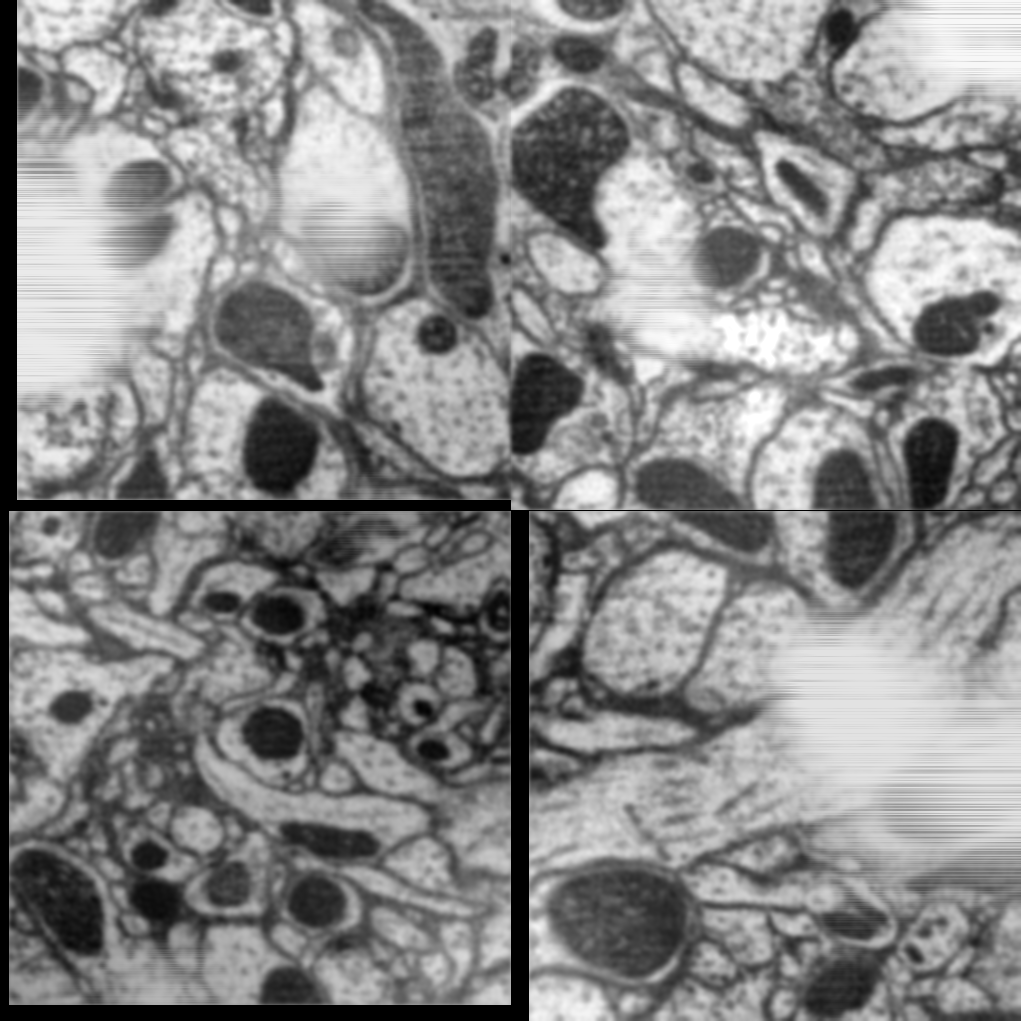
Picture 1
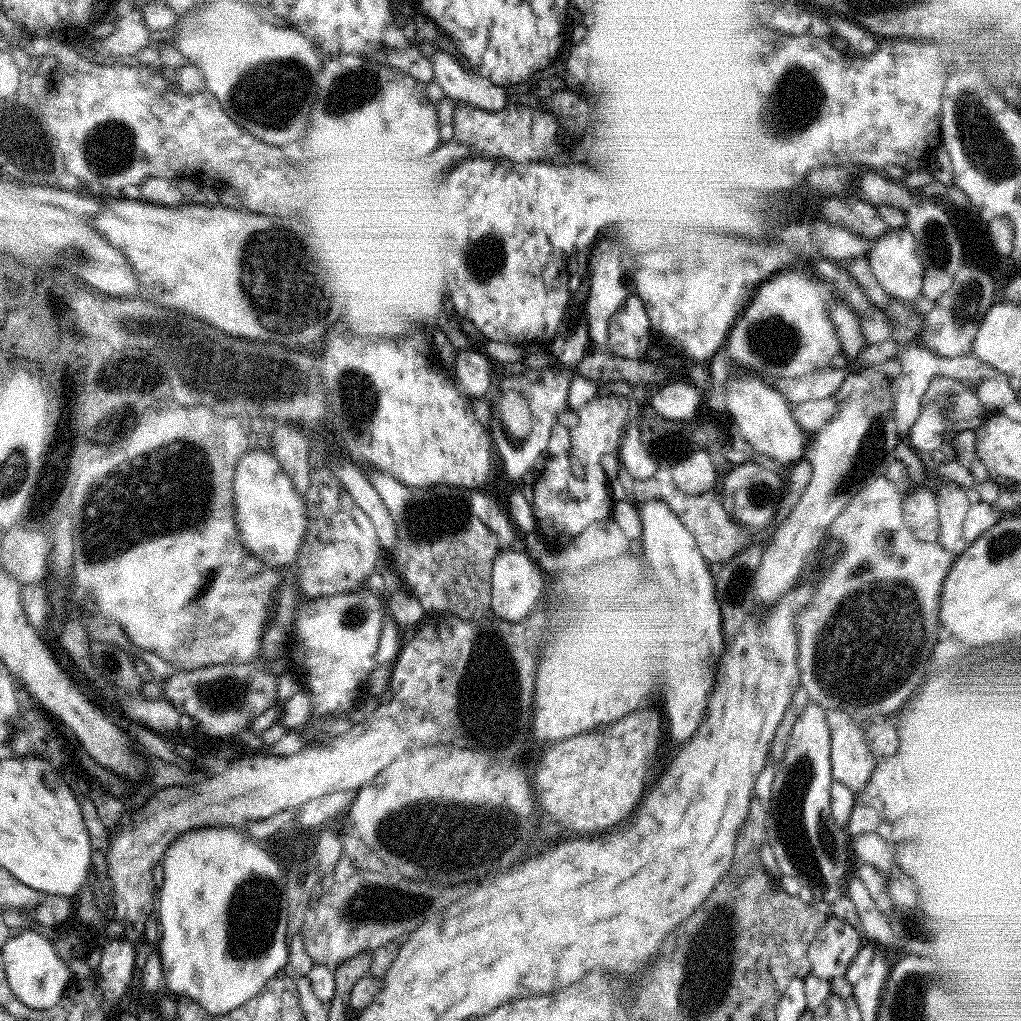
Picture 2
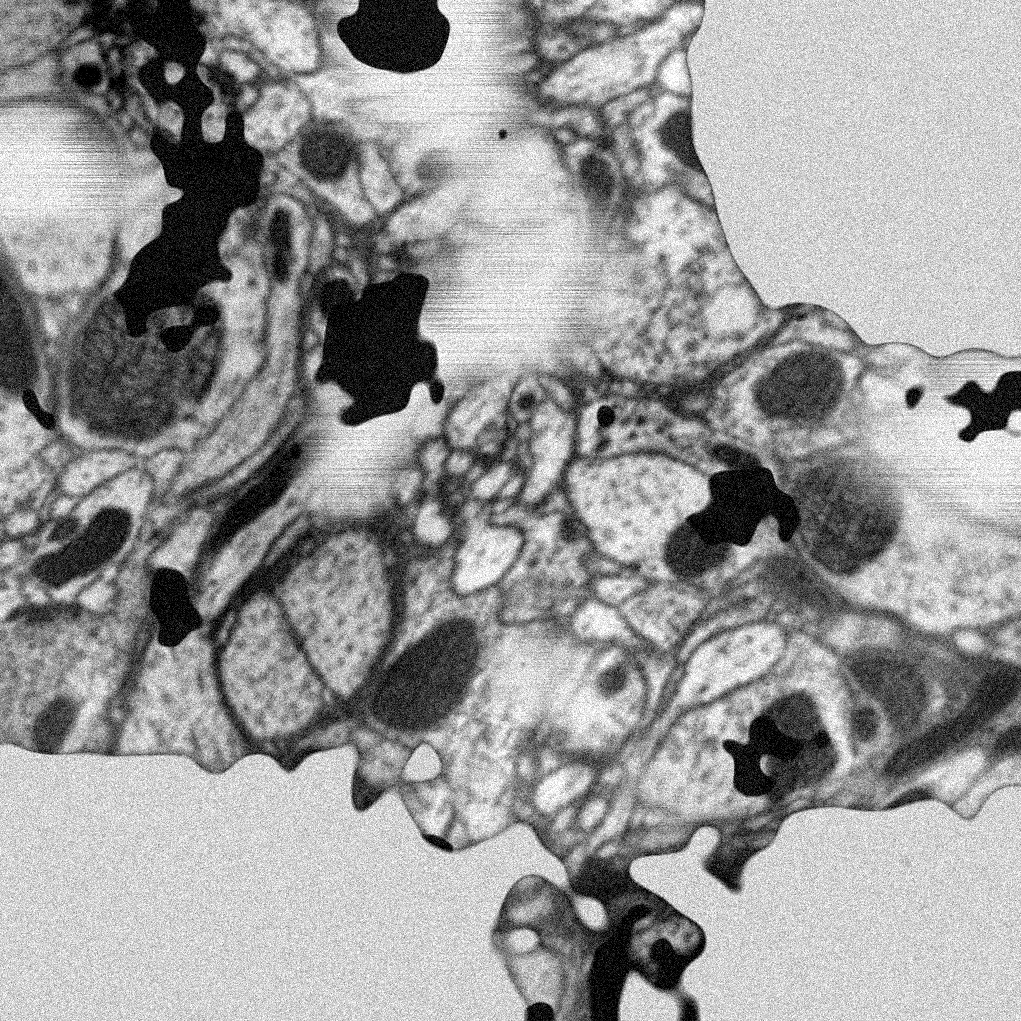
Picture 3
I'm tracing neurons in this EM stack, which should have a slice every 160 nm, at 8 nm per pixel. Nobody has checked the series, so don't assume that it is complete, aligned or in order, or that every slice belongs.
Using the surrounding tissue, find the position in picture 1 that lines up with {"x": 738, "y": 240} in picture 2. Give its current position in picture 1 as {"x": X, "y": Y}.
{"x": 185, "y": 693}

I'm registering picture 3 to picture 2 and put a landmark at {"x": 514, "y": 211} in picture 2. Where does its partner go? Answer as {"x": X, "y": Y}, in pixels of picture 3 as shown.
{"x": 703, "y": 262}

